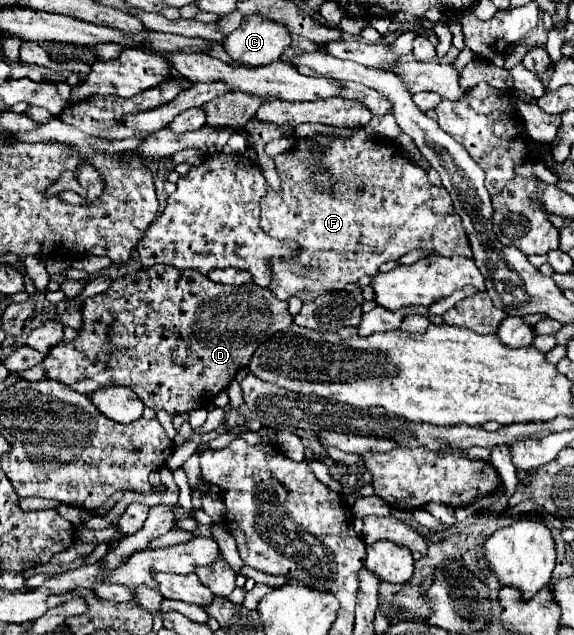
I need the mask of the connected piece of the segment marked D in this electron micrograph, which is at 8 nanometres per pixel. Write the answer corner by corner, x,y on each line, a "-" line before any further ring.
155,265
147,271
139,269
115,279
109,291
85,299
83,329
79,329
77,339
55,345
39,365
19,371
19,379
55,379
83,395
91,395
91,391
97,391
99,387
125,385
155,411
163,409
171,415
189,413
193,409
207,407
229,387
237,371
247,367
259,343
265,343
271,335
285,331
291,323
293,317
287,311
287,301
279,301
267,287
259,287
255,283
239,287
217,285
205,275
199,275
199,271

